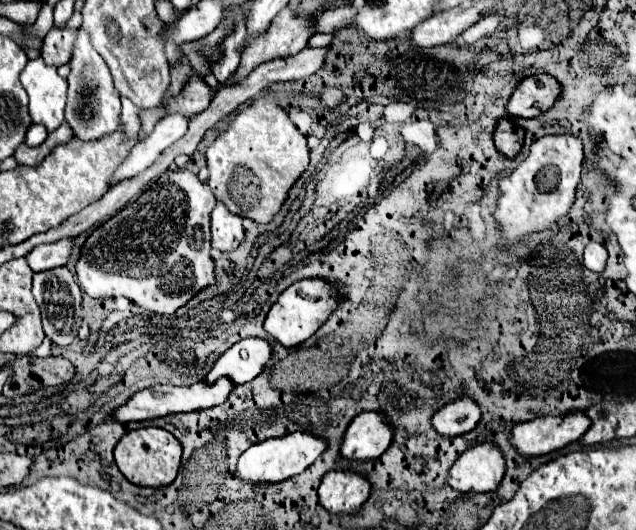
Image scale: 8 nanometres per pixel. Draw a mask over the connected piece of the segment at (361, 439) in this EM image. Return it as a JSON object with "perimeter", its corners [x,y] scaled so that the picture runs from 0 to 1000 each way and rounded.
{"perimeter":[[[597,777],[563,781],[544,811],[535,857],[547,868],[594,864],[616,834],[616,804]]]}

